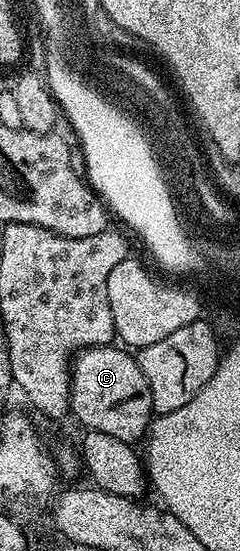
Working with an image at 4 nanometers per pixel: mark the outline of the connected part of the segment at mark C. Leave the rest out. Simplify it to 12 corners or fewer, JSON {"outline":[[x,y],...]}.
{"outline":[[121,346],[83,348],[69,411],[132,445],[154,423],[151,386]]}

